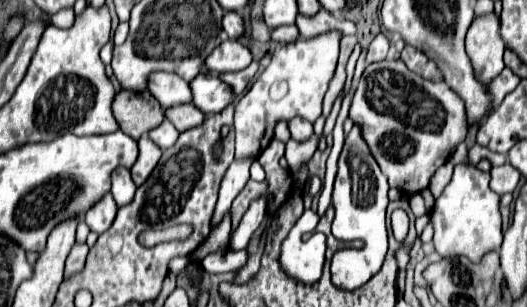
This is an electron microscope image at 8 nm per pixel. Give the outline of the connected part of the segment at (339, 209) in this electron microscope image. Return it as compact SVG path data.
M354 126L352 132L346 136L346 144L342 148L338 160L338 176L334 182L332 192L332 206L336 210L336 218L332 222L332 234L342 240L362 240L365 245L376 246L374 259L374 275L381 268L385 259L388 233L386 227L386 210L388 206L388 180L378 168L376 160L372 158L366 142L360 136L360 130Z

